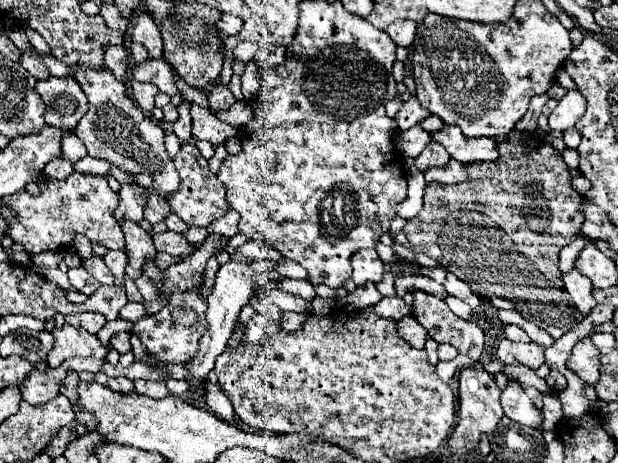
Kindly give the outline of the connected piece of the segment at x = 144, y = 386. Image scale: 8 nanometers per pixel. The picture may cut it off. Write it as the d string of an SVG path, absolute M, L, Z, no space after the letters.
M134 380L134 388L138 394L150 396L150 398L166 398L168 390L164 382L154 382L154 380Z

